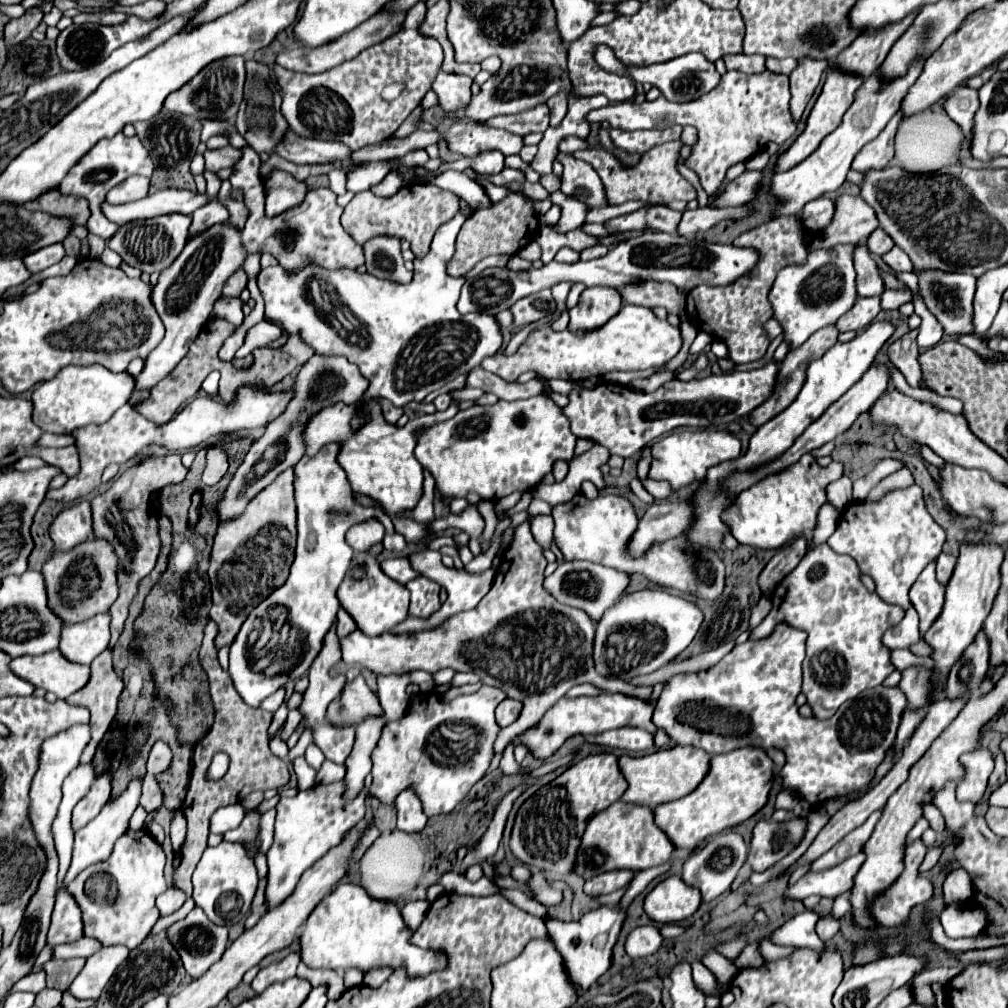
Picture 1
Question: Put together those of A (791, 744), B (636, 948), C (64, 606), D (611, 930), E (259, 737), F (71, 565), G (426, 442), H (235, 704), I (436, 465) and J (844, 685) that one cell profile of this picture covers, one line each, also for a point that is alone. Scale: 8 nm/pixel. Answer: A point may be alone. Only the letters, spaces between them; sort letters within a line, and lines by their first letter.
A
B
C F
D
E H
G I
J

